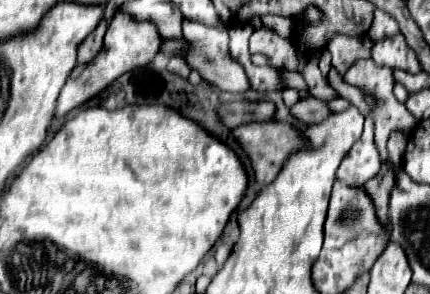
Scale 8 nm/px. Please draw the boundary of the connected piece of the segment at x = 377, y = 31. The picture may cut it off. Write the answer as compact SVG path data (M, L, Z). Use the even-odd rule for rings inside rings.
M383 16L383 18L375 18L373 24L371 24L371 30L369 30L369 36L373 40L383 40L383 38L389 38L391 34L397 34L399 32L399 26L393 18L389 16Z

